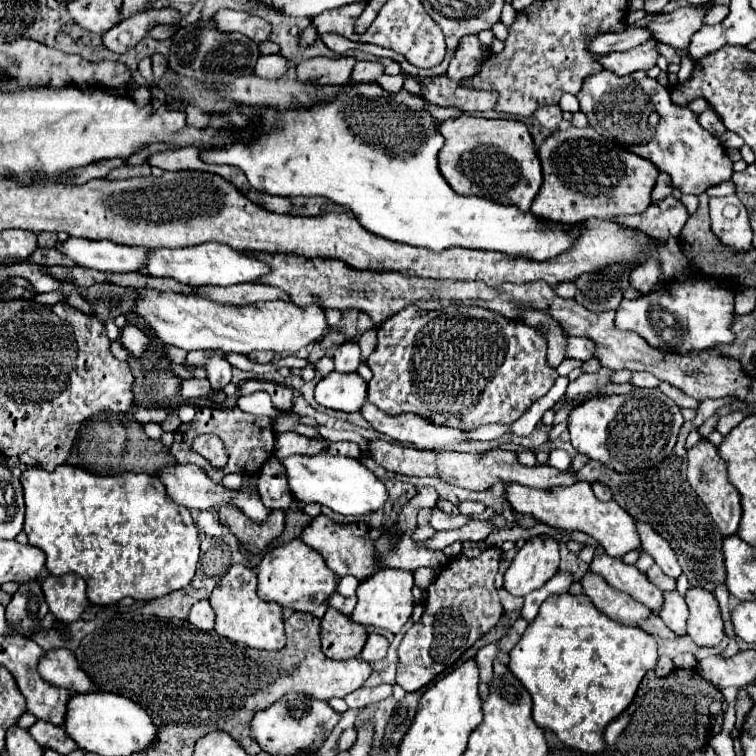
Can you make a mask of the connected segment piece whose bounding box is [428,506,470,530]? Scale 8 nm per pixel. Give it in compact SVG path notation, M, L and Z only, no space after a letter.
M434 506L432 508L432 512L430 512L430 518L428 518L428 526L432 526L434 530L450 530L450 528L460 528L460 526L464 526L466 522L470 522L468 520L468 516L448 516L448 514L444 514L438 506Z

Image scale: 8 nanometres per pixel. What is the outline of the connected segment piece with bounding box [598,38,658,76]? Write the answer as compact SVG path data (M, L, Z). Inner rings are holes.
M650 38L644 44L630 48L626 52L612 52L606 56L600 56L598 62L604 70L610 70L618 76L626 76L632 74L636 70L650 70L656 64L658 58L658 50L656 50L656 42Z

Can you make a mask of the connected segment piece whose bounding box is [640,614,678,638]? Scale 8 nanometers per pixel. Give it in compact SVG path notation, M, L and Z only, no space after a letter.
M652 614L650 618L646 618L646 622L642 622L640 628L648 634L656 634L656 636L662 636L662 638L678 638L678 636L674 636L674 632L666 630L666 624L658 618L658 614Z

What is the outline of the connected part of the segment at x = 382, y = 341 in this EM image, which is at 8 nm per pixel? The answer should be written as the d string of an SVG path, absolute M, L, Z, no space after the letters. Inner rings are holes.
M406 306L378 326L376 336L376 350L366 360L366 366L374 374L368 382L368 400L392 416L414 412L436 426L460 430L472 430L492 422L512 424L538 398L548 394L558 378L558 372L546 362L548 344L536 328L524 322L506 322L500 314L478 306L450 306L450 310L432 312Z

